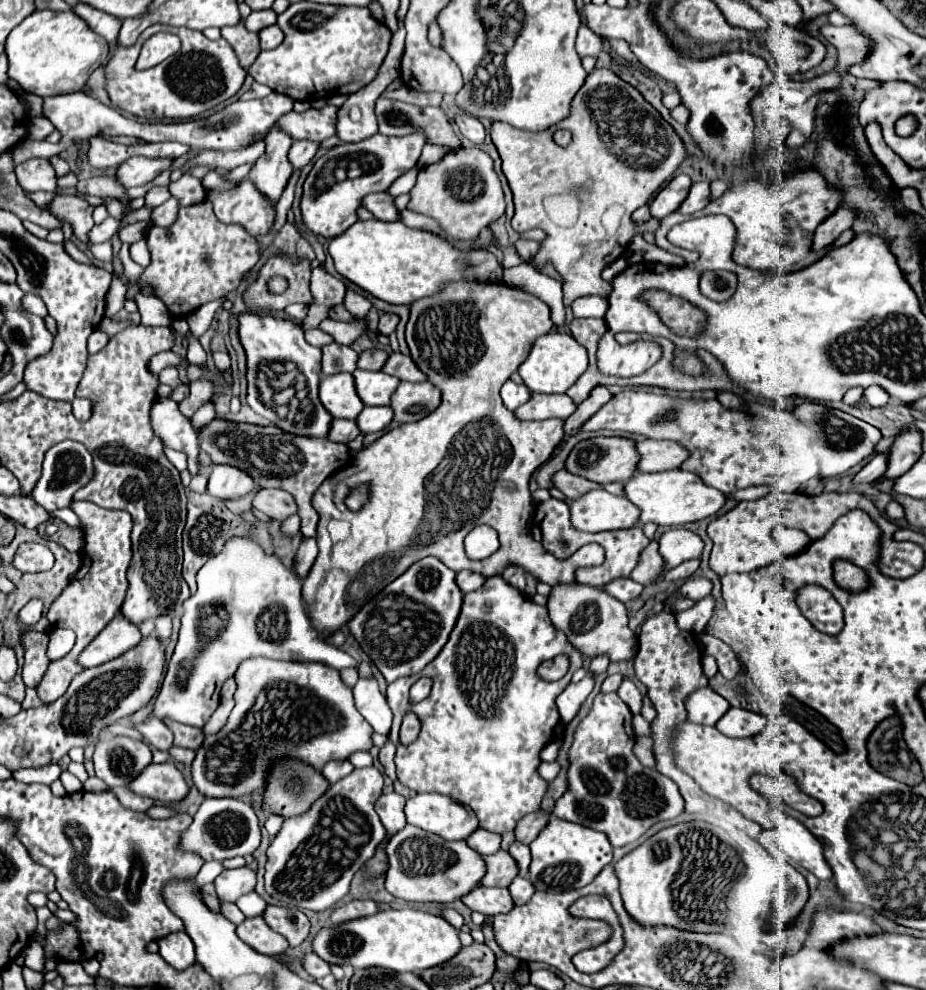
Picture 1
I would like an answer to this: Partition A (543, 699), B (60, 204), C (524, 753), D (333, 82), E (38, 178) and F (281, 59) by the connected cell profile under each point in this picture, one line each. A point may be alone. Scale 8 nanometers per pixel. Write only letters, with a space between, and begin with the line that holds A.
A C
B
D F
E

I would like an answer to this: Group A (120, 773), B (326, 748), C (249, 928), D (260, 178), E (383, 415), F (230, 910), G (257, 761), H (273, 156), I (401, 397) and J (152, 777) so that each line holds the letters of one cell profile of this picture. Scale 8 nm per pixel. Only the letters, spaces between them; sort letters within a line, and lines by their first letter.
A
B G
C
D H
E
F
I
J

